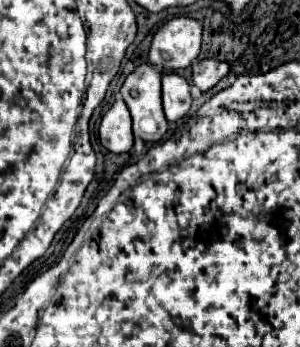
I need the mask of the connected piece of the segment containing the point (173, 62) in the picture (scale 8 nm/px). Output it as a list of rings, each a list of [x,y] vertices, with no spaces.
[[[176,16],[164,22],[152,38],[148,60],[166,70],[190,66],[202,44],[202,24],[196,18]]]

